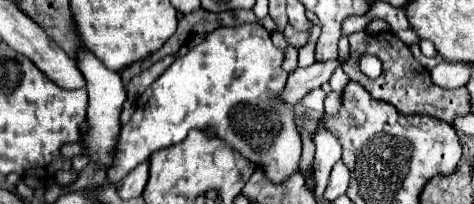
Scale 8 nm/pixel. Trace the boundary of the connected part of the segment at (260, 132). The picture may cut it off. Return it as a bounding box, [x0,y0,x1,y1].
[108,24,302,184]

